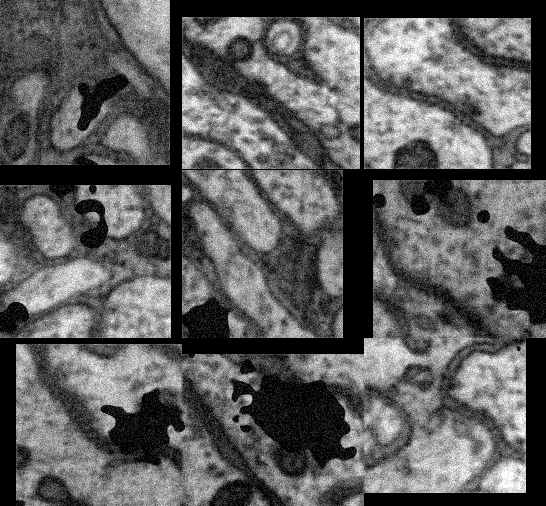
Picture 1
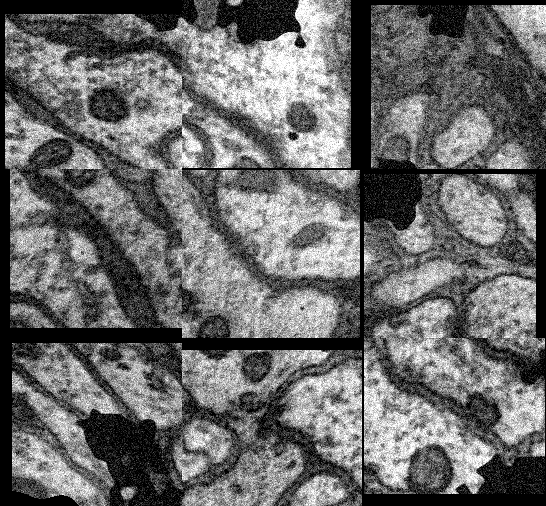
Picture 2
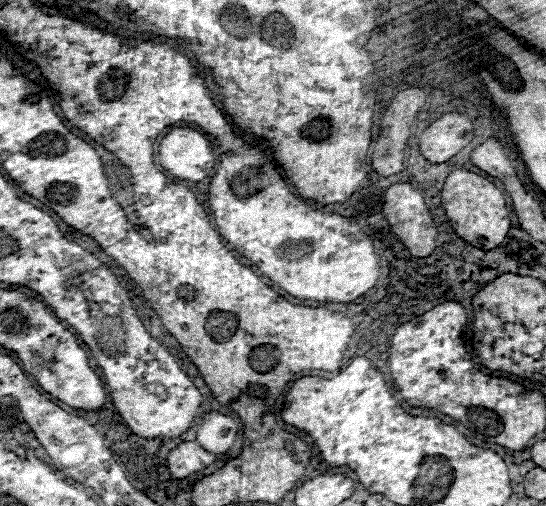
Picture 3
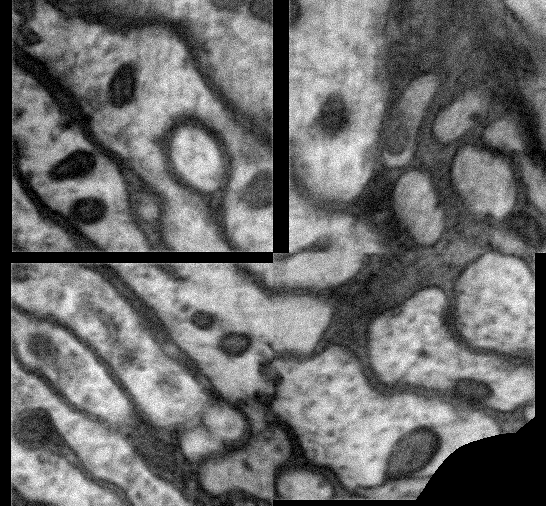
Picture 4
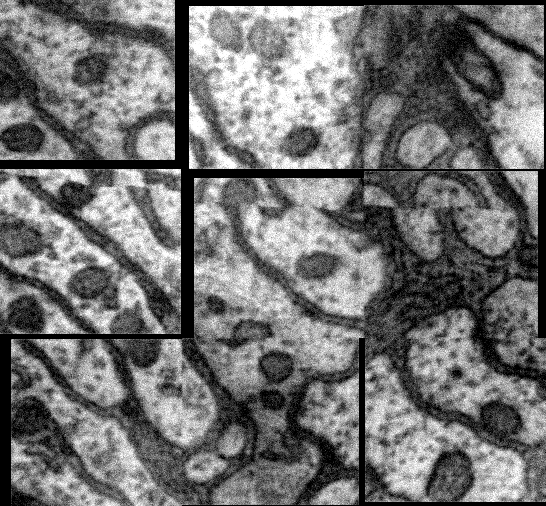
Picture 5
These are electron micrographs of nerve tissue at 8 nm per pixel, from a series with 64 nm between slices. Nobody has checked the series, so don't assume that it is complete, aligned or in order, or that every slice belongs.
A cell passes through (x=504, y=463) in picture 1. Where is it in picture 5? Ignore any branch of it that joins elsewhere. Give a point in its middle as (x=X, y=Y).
(x=334, y=498)

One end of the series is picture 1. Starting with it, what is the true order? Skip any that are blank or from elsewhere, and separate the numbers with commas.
1, 2, 4, 3, 5

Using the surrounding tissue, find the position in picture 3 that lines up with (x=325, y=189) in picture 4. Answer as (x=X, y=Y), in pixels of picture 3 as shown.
(x=316, y=181)

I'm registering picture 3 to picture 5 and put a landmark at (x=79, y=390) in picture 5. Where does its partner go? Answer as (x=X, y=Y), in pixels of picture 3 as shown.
(x=50, y=387)

